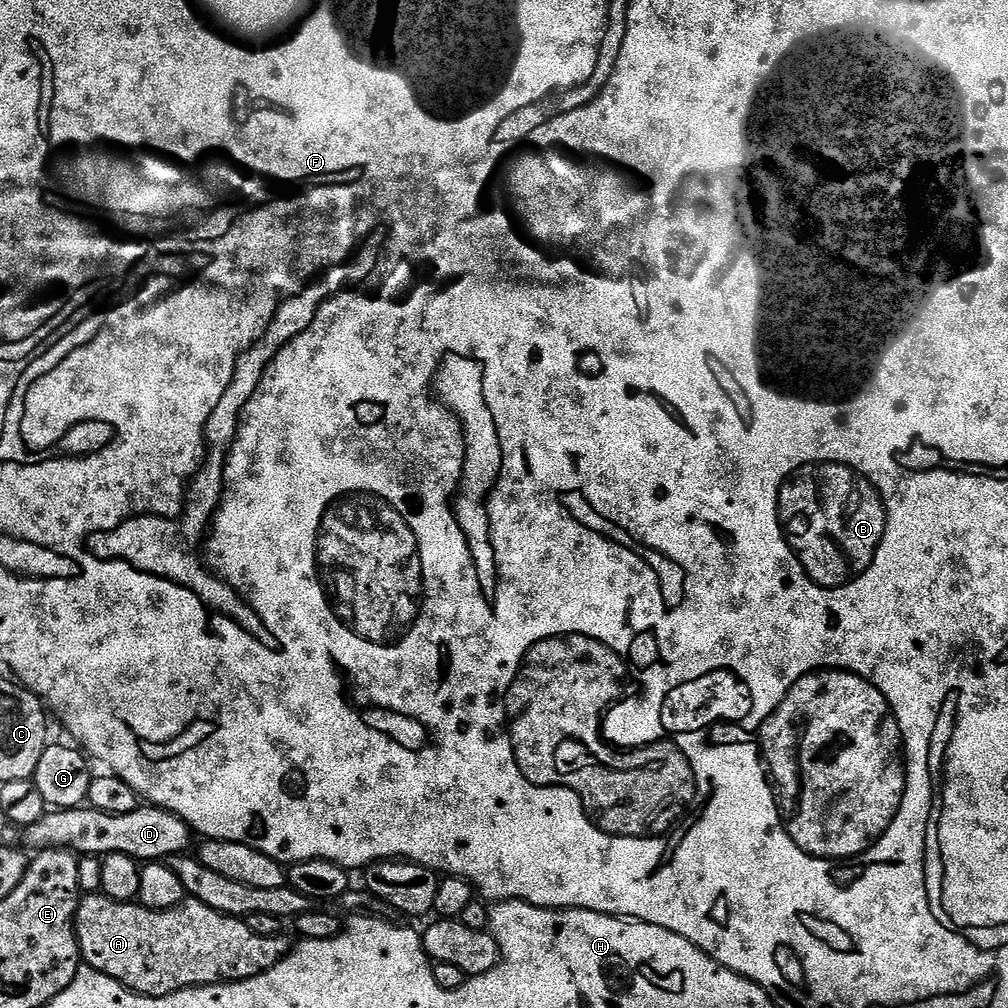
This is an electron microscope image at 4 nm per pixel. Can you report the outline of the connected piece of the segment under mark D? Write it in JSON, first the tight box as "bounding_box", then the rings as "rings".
{"bounding_box":[23,806,194,862],"rings":[[[91,806],[57,808],[45,811],[38,822],[23,829],[23,847],[28,850],[66,848],[80,856],[105,857],[110,854],[126,854],[141,862],[164,862],[170,856],[189,851],[194,839],[192,828],[173,812],[155,806],[141,806],[130,814],[106,814]]]}

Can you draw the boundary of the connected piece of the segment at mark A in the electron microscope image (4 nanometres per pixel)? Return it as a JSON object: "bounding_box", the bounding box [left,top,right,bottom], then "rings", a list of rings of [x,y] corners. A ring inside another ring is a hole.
{"bounding_box":[76,894,290,996],"rings":[[[88,894],[81,899],[76,911],[76,941],[80,947],[81,961],[143,996],[169,996],[184,988],[201,988],[203,984],[254,978],[288,955],[290,943],[286,936],[254,934],[254,930],[250,930],[241,917],[223,916],[191,898],[185,899],[176,908],[155,912],[139,902],[123,904],[103,894]]]}

